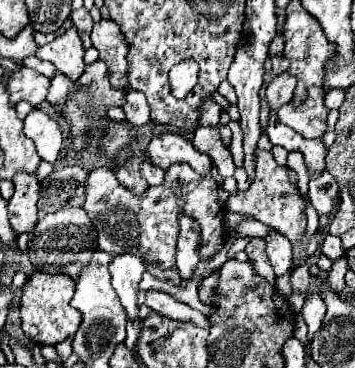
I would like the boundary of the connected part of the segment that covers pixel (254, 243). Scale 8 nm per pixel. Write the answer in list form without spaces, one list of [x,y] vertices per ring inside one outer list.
[[[252,238],[250,244],[246,246],[248,252],[248,260],[254,264],[254,268],[258,268],[260,276],[274,286],[276,284],[276,275],[273,268],[270,268],[270,260],[266,258],[266,246],[264,246],[264,238]]]

